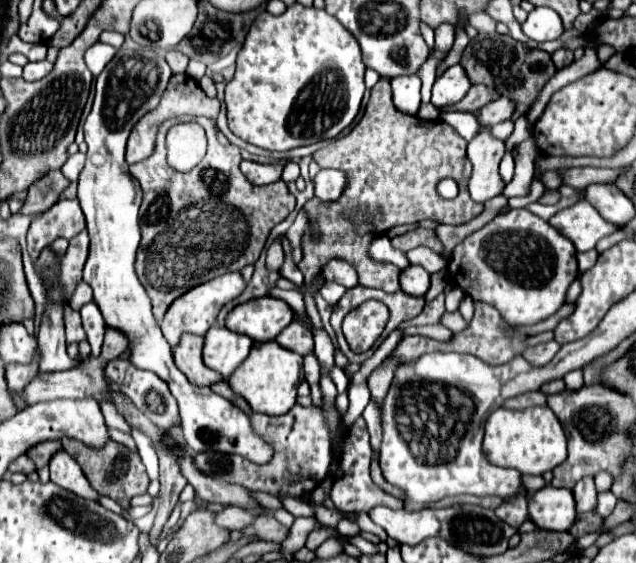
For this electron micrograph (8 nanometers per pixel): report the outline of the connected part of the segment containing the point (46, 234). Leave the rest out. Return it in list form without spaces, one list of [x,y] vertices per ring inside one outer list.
[[[57,201],[51,209],[37,215],[31,221],[27,233],[27,249],[31,259],[37,259],[45,245],[51,245],[57,237],[71,239],[85,229],[85,217],[81,213],[79,201]]]

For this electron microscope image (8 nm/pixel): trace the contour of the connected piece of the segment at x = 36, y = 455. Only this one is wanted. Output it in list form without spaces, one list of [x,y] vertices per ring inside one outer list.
[[[45,441],[45,443],[39,443],[33,449],[29,449],[27,455],[35,461],[37,469],[41,469],[49,463],[49,457],[53,457],[53,453],[57,453],[61,449],[63,449],[63,445],[59,441]]]

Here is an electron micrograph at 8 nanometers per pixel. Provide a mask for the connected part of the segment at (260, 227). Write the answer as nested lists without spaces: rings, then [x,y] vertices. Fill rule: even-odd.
[[[177,117],[159,127],[155,153],[129,167],[129,173],[139,181],[143,191],[139,211],[141,245],[137,249],[135,273],[153,301],[153,315],[157,321],[163,319],[177,297],[195,285],[229,271],[241,271],[245,265],[253,265],[269,231],[295,209],[295,197],[283,181],[259,187],[245,179],[239,169],[239,147],[223,147],[215,137],[217,129],[213,121],[207,117],[189,117],[189,121],[199,123],[209,141],[207,155],[195,169],[179,173],[165,161],[165,135],[175,123],[179,123]]]

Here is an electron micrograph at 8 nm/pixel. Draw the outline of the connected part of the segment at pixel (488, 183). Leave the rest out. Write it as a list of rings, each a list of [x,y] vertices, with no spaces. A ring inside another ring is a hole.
[[[481,125],[467,147],[467,155],[473,163],[469,193],[477,203],[485,203],[487,199],[499,195],[505,187],[499,175],[499,163],[505,155],[505,143],[493,137],[489,129],[489,125]]]

